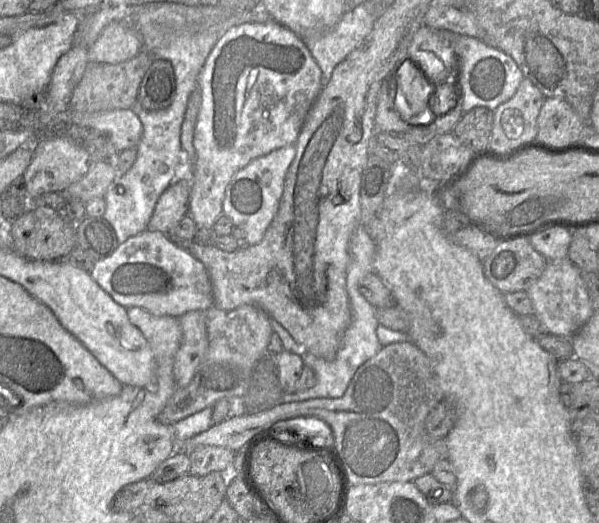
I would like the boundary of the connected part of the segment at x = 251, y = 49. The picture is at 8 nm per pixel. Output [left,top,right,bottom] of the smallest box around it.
[188,20,322,229]

